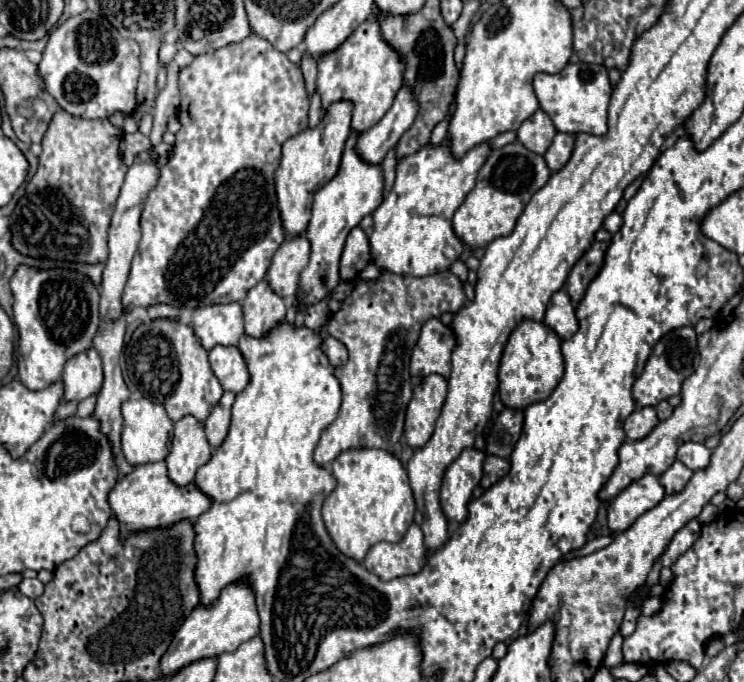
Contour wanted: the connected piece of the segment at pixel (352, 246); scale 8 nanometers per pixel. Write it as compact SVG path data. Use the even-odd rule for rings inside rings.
M354 227L346 239L344 253L340 259L340 277L342 281L354 281L356 275L370 263L370 245L368 237L360 227Z

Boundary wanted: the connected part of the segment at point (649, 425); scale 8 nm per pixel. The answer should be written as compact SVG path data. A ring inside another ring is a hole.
M638 407L626 421L624 421L624 431L626 437L632 441L644 439L654 427L658 425L658 417L654 407Z

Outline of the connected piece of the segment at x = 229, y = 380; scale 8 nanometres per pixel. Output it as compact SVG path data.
M214 347L208 353L210 369L218 377L224 391L238 395L248 385L248 369L238 347Z

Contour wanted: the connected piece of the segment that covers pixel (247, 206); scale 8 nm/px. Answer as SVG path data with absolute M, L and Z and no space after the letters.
M250 35L248 39L240 43L230 43L228 47L222 47L210 55L200 55L196 57L188 67L182 67L178 71L178 89L180 89L180 109L178 109L178 119L182 123L180 131L176 133L176 145L170 153L170 161L160 169L160 179L158 185L148 193L140 227L142 227L142 239L138 245L138 251L132 259L132 269L130 277L122 295L122 307L124 311L132 311L134 307L152 307L158 303L166 303L172 307L188 307L196 309L200 305L218 305L218 303L232 303L232 301L242 301L248 291L258 285L268 271L268 265L272 261L272 255L284 241L284 231L280 223L280 213L276 207L276 193L274 193L274 171L280 165L282 157L282 143L292 139L294 135L302 133L308 127L308 93L304 89L304 77L300 67L296 67L284 53L276 51L266 39L260 39L256 35Z

